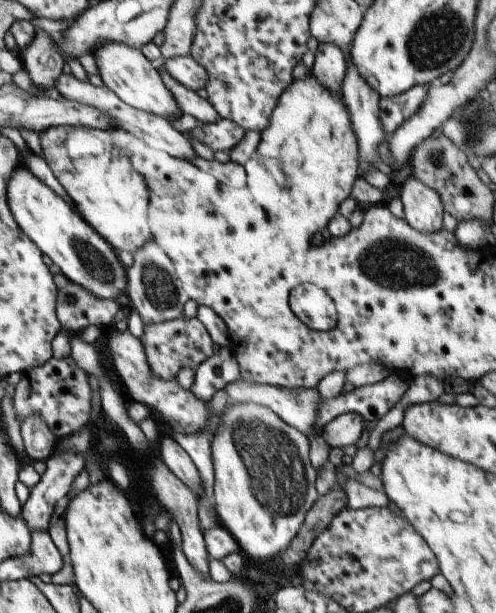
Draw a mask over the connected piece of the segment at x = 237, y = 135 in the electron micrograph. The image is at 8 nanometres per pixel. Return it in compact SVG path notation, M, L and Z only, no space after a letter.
M221 118L188 131L190 136L208 145L214 152L231 151L245 137L245 130L234 121Z

